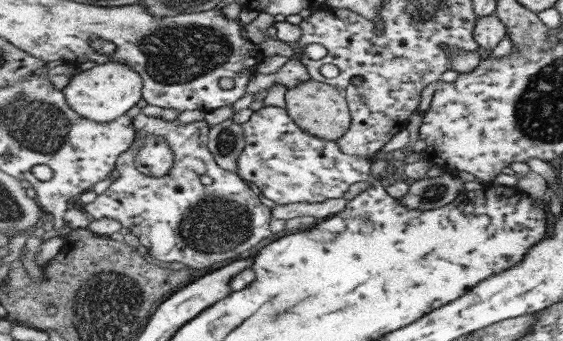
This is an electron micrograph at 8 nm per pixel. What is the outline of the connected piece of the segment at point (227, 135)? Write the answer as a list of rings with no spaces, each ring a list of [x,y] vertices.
[[[232,119],[212,126],[209,132],[212,154],[224,170],[238,173],[238,158],[246,148],[246,144],[243,125],[234,123]]]

